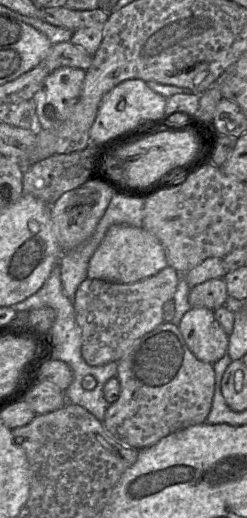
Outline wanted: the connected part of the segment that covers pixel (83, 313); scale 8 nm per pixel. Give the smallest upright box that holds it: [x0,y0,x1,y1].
[73,266,180,366]

